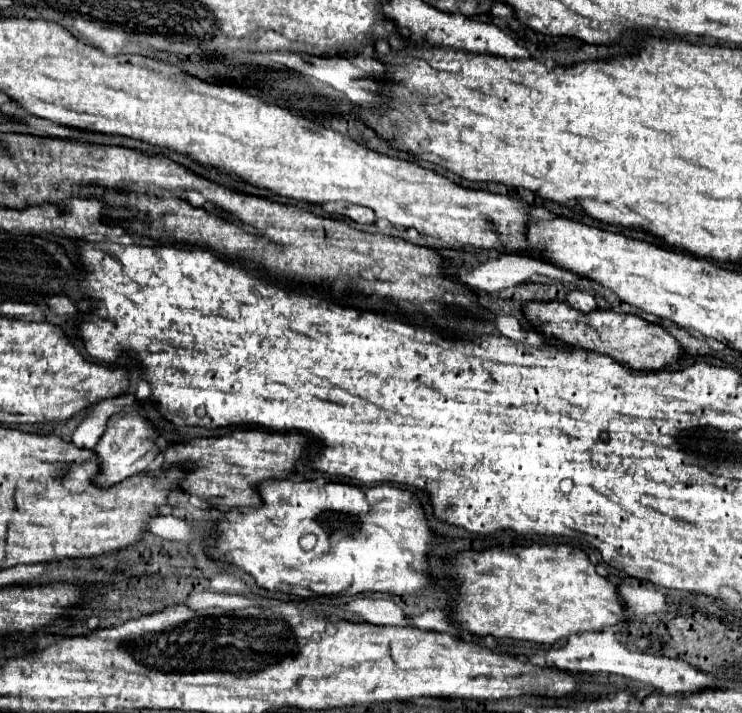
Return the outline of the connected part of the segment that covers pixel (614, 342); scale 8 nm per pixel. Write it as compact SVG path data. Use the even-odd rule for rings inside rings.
M560 300L550 302L528 302L524 306L526 320L544 336L562 340L570 346L580 346L584 350L592 350L596 354L606 354L612 360L638 370L638 372L652 372L660 370L668 364L674 364L682 358L684 350L662 326L646 322L638 314L618 314L610 310L594 310L594 312L580 312Z

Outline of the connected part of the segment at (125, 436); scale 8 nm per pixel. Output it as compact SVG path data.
M122 412L110 418L108 422L108 430L104 432L104 436L100 438L100 442L94 448L94 454L98 456L98 474L92 478L94 486L114 486L134 474L140 474L148 468L148 464L158 456L160 448L152 442L156 434L150 430L150 422L146 418L142 418L136 412Z

